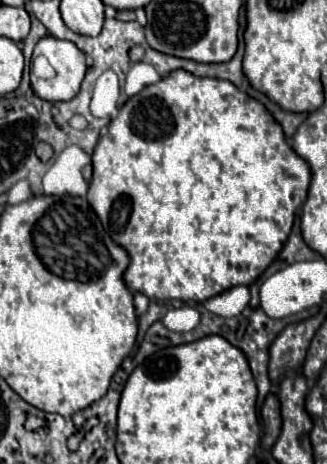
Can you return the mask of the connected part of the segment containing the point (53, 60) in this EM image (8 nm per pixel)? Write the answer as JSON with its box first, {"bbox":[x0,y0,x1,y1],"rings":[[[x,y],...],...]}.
{"bbox":[31,36,87,102],"rings":[[[45,36],[37,42],[33,50],[33,58],[39,54],[47,56],[49,64],[55,68],[57,76],[53,80],[31,78],[33,92],[49,102],[67,102],[77,96],[83,76],[87,72],[85,54],[69,40],[59,40],[53,36]]]}

